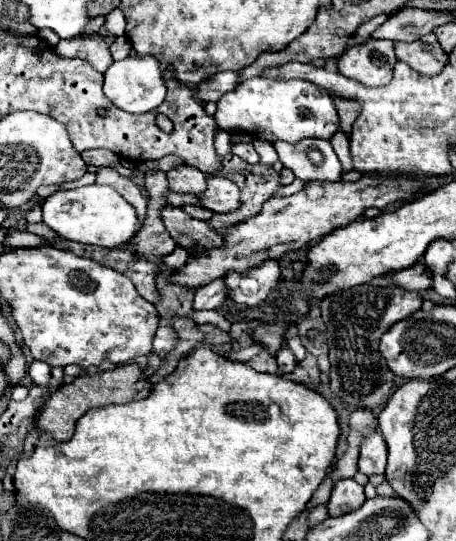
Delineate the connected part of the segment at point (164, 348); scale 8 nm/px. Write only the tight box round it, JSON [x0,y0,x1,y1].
[154,326,178,358]

